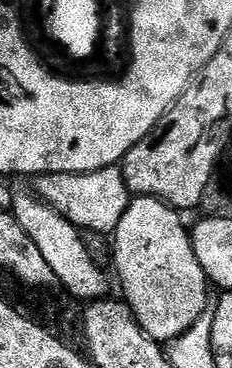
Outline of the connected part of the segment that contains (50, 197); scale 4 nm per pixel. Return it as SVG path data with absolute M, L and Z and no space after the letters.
M111 166L91 173L42 174L36 181L38 183L35 189L38 196L42 197L48 205L53 206L63 217L69 219L70 222L73 222L75 226L83 231L91 229L95 233L112 234L131 202L131 192L124 181L123 171L120 166Z

